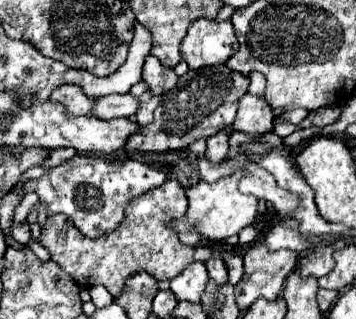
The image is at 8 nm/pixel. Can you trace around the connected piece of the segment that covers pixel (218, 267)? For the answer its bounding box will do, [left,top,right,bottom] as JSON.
[205,251,227,285]

